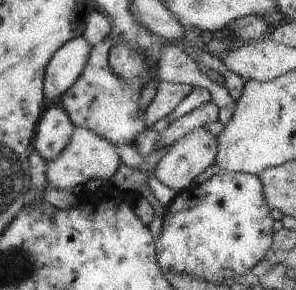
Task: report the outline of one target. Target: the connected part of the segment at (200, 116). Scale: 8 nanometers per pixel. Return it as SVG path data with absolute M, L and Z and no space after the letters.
M208 101L175 119L168 128L160 132L160 138L156 142L157 147L162 148L171 145L189 132L198 130L198 128L204 127L210 122L216 122L218 120L218 110L219 108L214 102Z

